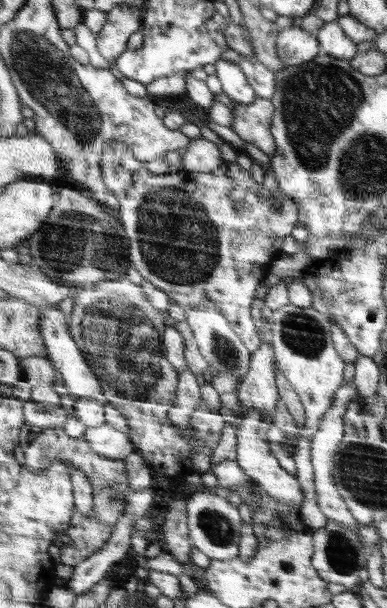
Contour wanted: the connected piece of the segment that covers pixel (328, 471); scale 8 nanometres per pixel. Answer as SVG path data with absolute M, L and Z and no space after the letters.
M344 382L343 387L336 392L334 403L326 415L320 419L318 430L314 433L311 440L311 453L312 453L312 466L314 466L314 483L315 491L317 494L317 501L319 509L322 510L324 516L334 522L337 522L340 526L353 530L355 534L359 535L357 521L352 516L350 510L348 510L347 504L342 500L340 494L338 494L336 483L334 483L334 456L339 442L343 437L343 416L346 414L346 406L358 396L356 391L356 385L354 382Z

